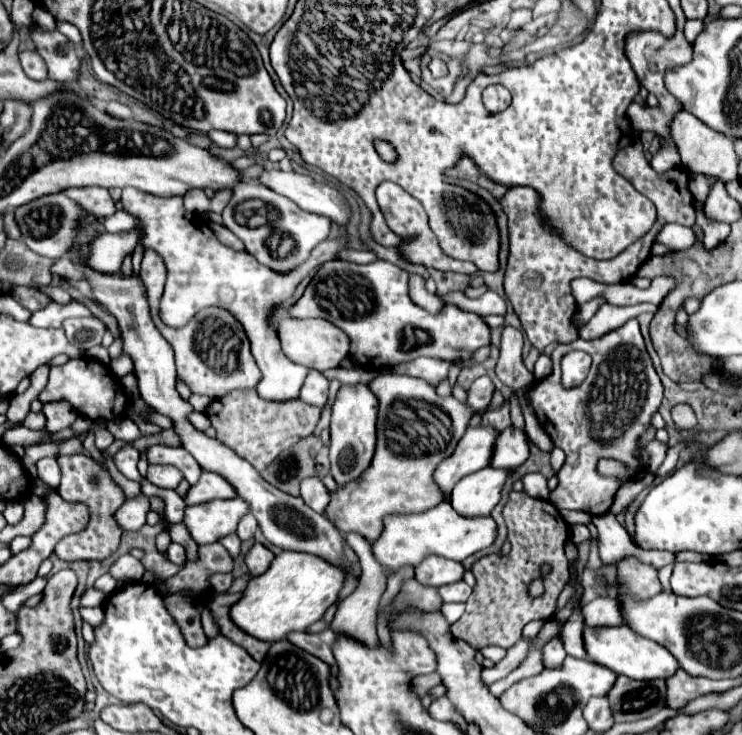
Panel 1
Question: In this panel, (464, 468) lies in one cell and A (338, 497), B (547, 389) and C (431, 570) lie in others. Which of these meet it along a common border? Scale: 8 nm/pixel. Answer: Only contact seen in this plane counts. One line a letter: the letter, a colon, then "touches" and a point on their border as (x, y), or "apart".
A: touches (442, 460)
B: apart
C: apart

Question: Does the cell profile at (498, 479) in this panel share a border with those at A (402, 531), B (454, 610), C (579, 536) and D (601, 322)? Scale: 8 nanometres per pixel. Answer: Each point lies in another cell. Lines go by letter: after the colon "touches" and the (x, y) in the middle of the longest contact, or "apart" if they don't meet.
A: touches (464, 515)
B: apart
C: apart
D: apart

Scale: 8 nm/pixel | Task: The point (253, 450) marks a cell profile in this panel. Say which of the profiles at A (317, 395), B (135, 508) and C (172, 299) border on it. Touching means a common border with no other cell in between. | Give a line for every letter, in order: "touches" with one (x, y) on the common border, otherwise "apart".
A: touches (309, 404)
B: apart
C: touches (273, 399)

